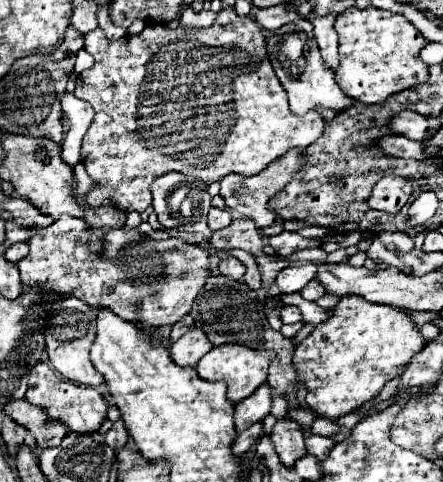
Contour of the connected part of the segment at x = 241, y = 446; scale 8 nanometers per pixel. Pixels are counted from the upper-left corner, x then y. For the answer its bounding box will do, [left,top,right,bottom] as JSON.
[232,422,262,458]

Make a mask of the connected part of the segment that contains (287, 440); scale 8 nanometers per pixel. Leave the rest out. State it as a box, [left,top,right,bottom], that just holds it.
[270,416,306,466]

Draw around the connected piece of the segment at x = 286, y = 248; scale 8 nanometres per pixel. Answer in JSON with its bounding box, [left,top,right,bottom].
[270,230,320,258]

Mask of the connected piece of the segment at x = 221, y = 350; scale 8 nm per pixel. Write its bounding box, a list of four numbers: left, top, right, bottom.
[196,344,274,404]

